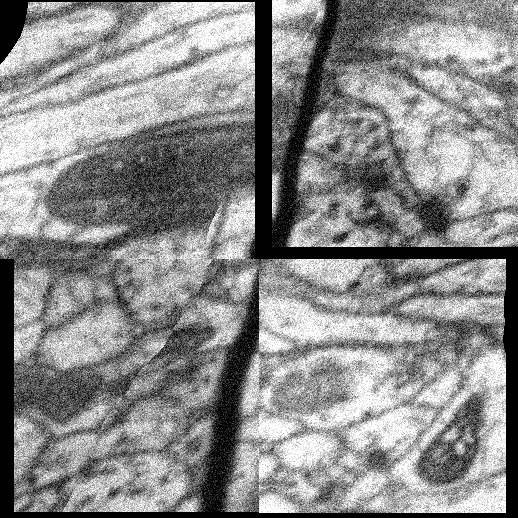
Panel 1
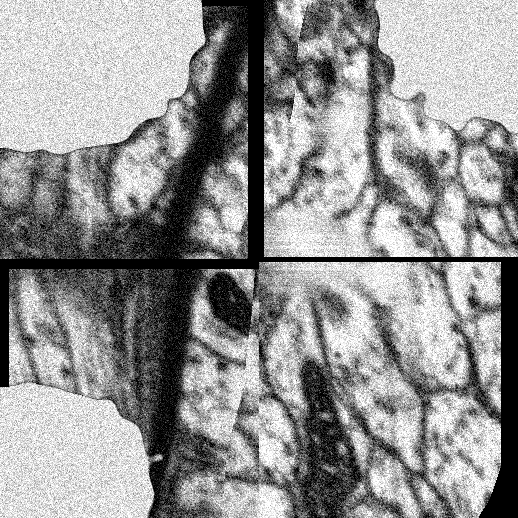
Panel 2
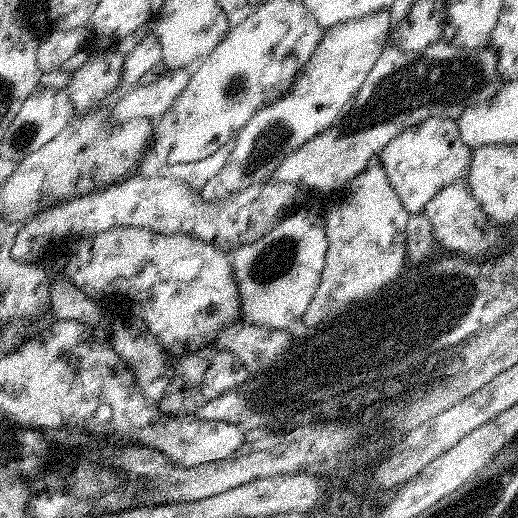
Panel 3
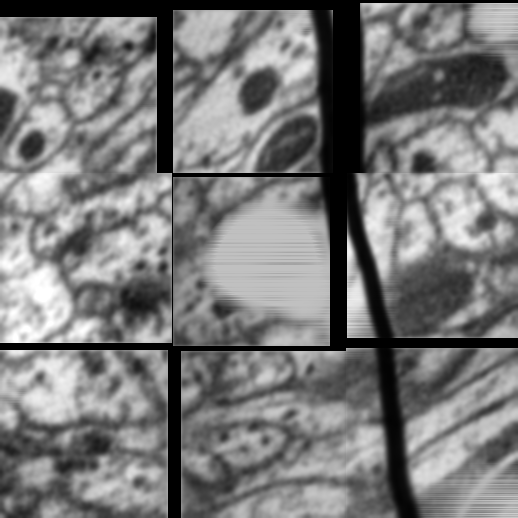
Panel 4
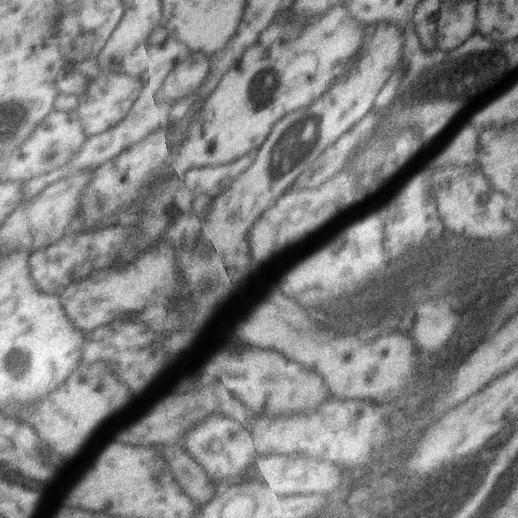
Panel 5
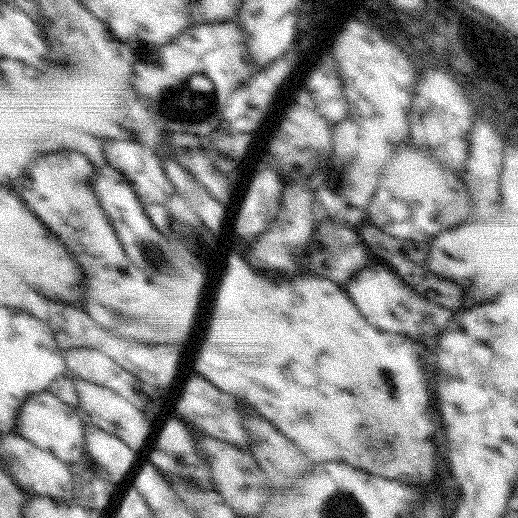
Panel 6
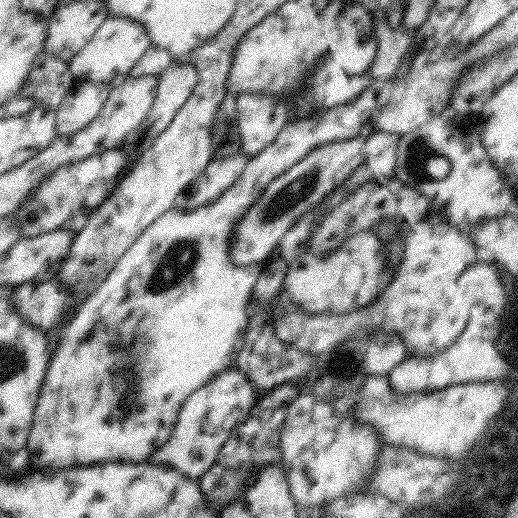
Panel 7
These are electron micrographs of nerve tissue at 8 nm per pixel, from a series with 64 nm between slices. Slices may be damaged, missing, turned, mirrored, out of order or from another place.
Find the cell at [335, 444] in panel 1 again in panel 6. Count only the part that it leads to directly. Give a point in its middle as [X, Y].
[111, 457]

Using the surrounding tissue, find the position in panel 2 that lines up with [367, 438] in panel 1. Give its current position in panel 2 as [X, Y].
[470, 129]

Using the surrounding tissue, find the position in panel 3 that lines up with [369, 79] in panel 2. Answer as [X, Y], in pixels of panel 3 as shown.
[59, 207]

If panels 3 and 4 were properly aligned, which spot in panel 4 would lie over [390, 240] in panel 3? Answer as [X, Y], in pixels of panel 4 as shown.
[384, 230]

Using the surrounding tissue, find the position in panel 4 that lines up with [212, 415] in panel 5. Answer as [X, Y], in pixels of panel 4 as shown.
[252, 424]

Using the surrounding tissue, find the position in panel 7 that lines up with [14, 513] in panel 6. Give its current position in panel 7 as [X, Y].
[34, 0]

